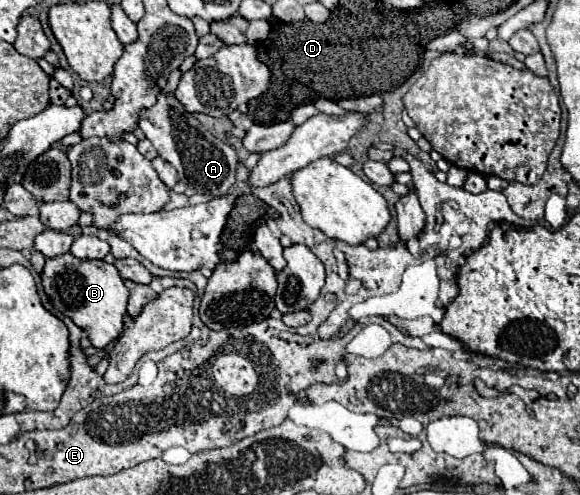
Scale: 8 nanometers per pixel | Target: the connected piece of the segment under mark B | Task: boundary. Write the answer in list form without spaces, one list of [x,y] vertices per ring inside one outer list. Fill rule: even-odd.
[[[71,253],[63,257],[53,257],[45,263],[43,269],[43,291],[49,297],[49,303],[69,317],[77,327],[85,329],[89,341],[95,349],[105,349],[111,341],[115,341],[123,331],[123,315],[127,313],[129,289],[123,285],[119,271],[105,261],[75,261]],[[67,271],[75,271],[79,275],[63,275]]]

